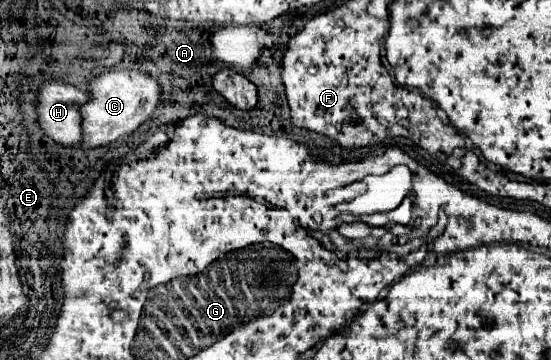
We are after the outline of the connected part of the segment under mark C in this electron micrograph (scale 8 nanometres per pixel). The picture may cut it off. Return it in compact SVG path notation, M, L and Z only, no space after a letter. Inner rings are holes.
M102 70L88 82L88 102L80 108L82 142L80 148L98 148L124 134L138 130L138 126L156 110L160 102L160 86L156 78L138 70Z

